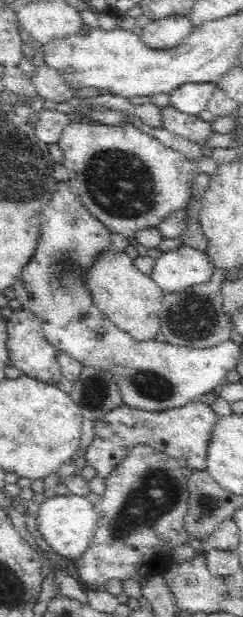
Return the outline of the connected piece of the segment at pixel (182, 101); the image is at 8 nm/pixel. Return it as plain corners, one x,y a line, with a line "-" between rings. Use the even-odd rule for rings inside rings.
188,82
168,92
170,104
179,112
198,116
207,109
210,96
215,90
214,83

